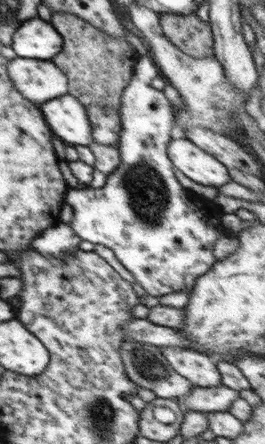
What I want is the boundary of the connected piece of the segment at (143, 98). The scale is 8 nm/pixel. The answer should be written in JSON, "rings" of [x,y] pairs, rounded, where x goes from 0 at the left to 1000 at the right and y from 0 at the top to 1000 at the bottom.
{"rings":[[[570,126],[521,128],[502,171],[468,198],[449,243],[453,374],[400,396],[389,421],[260,423],[242,448],[279,477],[275,493],[257,505],[275,514],[275,523],[309,541],[415,559],[555,662],[592,669],[649,658],[717,655],[740,626],[774,617],[811,595],[819,581],[804,572],[804,552],[834,529],[849,529],[834,505],[834,468],[796,453],[766,455],[717,430],[691,426],[653,392],[657,369],[630,347],[630,336],[649,315],[660,243],[611,203],[570,196],[577,176],[600,169],[604,158]]]}

